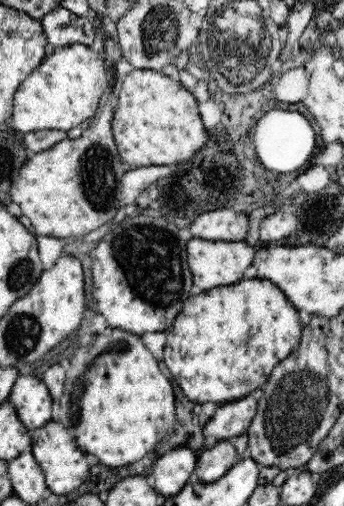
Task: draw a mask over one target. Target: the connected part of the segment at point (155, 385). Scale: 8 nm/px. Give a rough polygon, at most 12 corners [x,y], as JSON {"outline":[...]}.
{"outline":[[94,334],[69,356],[81,450],[113,468],[175,424],[175,392],[143,342]]}

